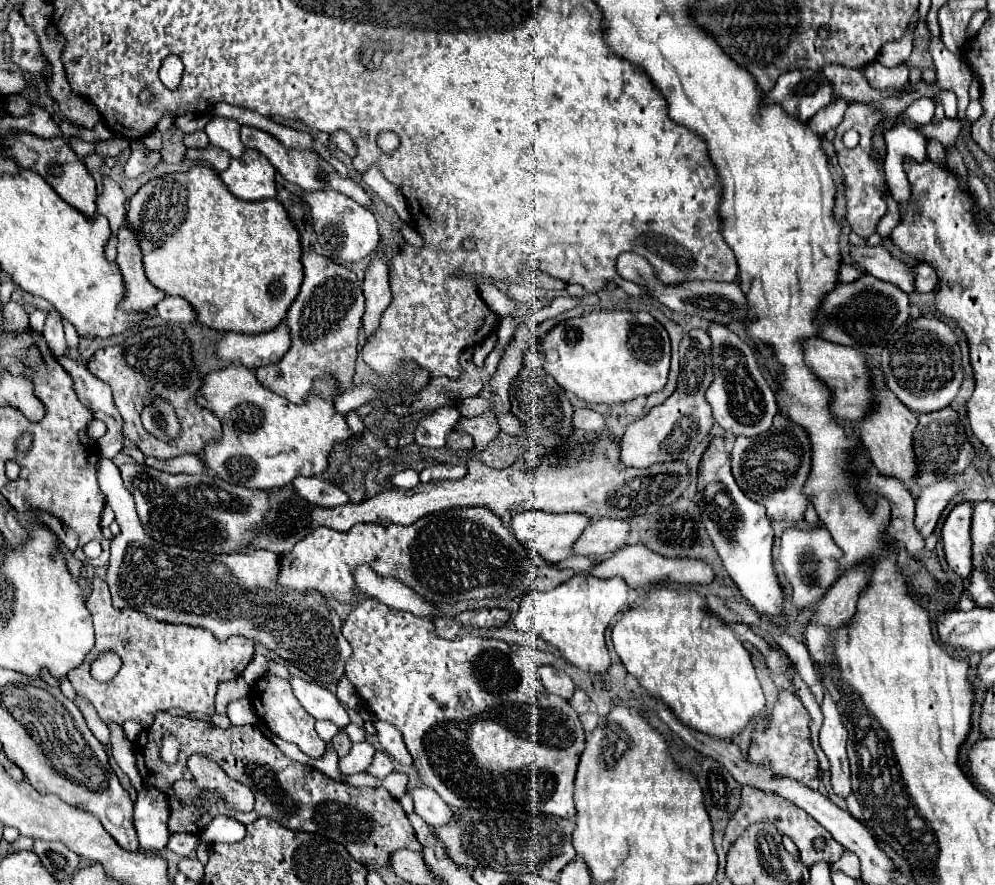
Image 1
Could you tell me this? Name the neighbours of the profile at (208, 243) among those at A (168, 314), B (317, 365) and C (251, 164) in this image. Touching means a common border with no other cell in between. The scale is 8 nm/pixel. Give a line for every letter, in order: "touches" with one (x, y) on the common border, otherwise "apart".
A: touches (187, 301)
B: touches (299, 286)
C: touches (240, 197)

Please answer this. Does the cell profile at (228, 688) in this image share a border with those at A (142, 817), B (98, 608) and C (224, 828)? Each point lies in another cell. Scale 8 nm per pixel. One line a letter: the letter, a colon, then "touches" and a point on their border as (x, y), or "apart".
A: apart
B: touches (218, 687)
C: apart

